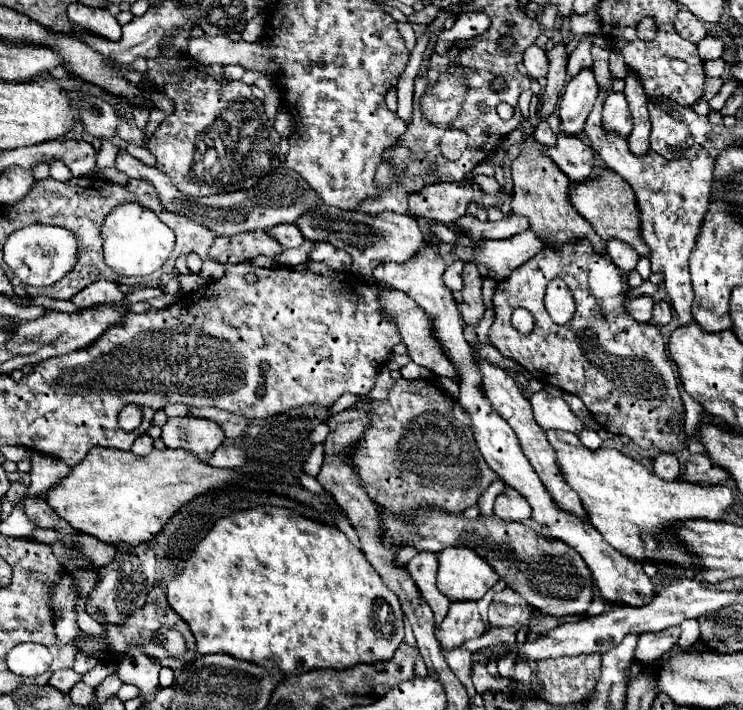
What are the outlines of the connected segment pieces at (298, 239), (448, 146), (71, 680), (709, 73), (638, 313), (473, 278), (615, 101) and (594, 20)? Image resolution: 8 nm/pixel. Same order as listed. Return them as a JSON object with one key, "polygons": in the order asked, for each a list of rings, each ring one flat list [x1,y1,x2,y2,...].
{"polygons":[[[281,224,279,228,273,228,271,234,283,248,299,248,305,242,303,234,293,224]],[[445,130,441,138,441,154,443,156,453,156,453,160,459,160,461,152,467,148,467,136,465,132,459,130]],[[57,670,49,678,49,686,53,686,55,690,67,694,73,688,73,684,77,684,79,680,81,680,81,676,75,674,73,670]],[[709,60,704,63,705,75,708,78,718,78,721,77,725,69,724,60]],[[639,296,639,298,633,298,633,300,625,300,623,308,635,320,649,322,651,320,651,310,653,310,653,298,651,296]],[[467,262,463,266,463,290,461,290,463,300,459,304,465,324,477,324,485,312,483,298,481,298,481,284,483,284,483,278,479,276,477,264]],[[611,92,603,106,603,126,609,132,619,132,623,136,631,134,633,120,629,112,629,104,625,92]],[[597,8,587,14,573,14,571,16,571,32,575,36,581,34,601,34,601,20,597,16]]]}

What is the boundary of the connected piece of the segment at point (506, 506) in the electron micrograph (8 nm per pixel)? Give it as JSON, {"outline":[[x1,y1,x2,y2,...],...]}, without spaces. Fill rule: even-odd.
{"outline":[[505,488,497,500,495,500,495,516,501,520,513,520,513,522,529,522,531,520,531,506,525,500,525,496,521,496,519,492,515,492,515,488]]}

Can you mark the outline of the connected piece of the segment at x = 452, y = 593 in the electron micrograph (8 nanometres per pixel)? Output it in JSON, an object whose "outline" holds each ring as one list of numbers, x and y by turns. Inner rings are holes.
{"outline":[[451,546,439,554,437,588,449,600,479,600,497,580,495,568,469,546]]}

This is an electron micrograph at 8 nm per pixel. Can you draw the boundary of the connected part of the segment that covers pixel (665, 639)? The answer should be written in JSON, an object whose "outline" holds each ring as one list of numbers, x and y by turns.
{"outline":[[675,626,675,628,667,628,663,632,647,632,647,634,639,636,635,658,643,664,657,660,657,656,667,652,679,640,679,632,681,630]]}

